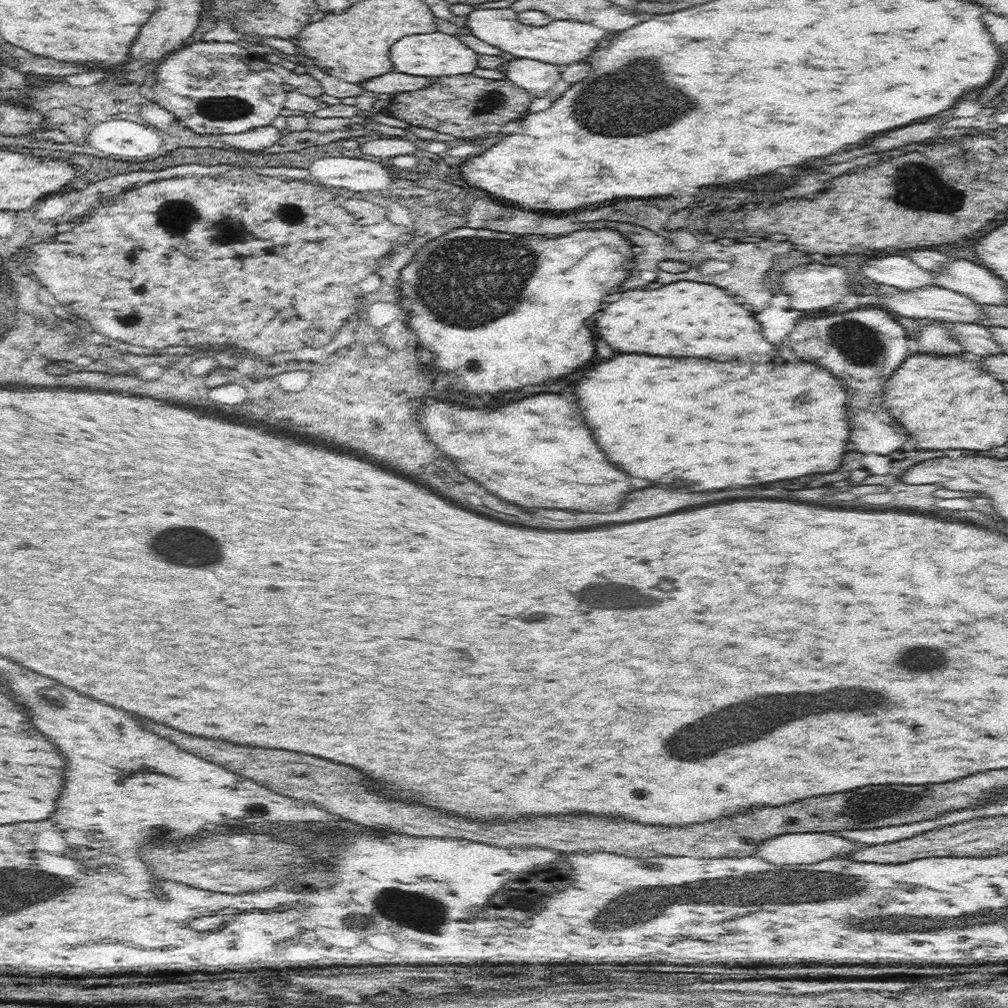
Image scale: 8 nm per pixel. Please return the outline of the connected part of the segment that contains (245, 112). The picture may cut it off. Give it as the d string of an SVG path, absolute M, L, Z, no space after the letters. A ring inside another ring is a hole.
M203 40L194 42L175 51L174 54L169 54L168 57L157 66L153 76L155 78L155 83L152 85L155 96L154 102L162 105L168 112L171 112L174 115L174 118L176 118L178 122L182 123L182 126L190 128L190 130L196 132L196 134L240 134L240 132L248 132L248 130L260 126L268 126L275 120L276 116L280 114L280 110L284 108L284 102L286 100L286 91L284 91L284 88L282 87L282 84L284 84L285 81L273 71L273 67L270 66L263 57L254 56L248 49L232 42Z

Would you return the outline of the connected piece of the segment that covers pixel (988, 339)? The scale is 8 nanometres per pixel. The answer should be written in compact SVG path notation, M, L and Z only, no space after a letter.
M966 322L950 323L954 339L962 345L964 352L973 358L986 358L1002 354L1004 350L994 342L989 327L982 324L968 324Z

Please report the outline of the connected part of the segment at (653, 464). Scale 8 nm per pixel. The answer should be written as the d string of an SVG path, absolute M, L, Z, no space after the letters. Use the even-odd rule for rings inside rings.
M620 354L604 364L598 364L590 370L580 386L578 386L578 402L586 416L586 424L590 426L598 446L606 452L608 460L618 468L626 470L632 476L640 476L646 480L660 480L666 476L666 484L682 482L694 486L694 490L722 490L728 486L752 486L752 484L766 484L774 480L798 478L814 472L836 472L844 448L850 440L850 426L846 414L846 388L844 384L834 378L826 368L812 364L812 362L796 362L796 364L742 364L734 362L716 362L708 358L670 358L670 356L644 356L644 354Z

